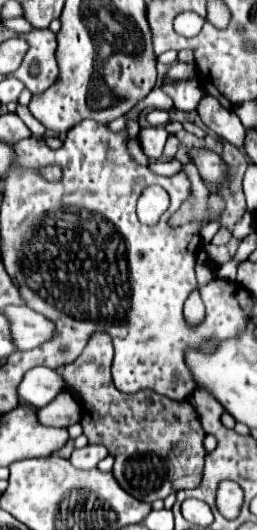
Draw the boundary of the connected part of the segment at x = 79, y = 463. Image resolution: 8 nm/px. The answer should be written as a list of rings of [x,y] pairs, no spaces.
[[[87,445],[87,447],[81,447],[81,449],[73,451],[71,463],[77,469],[93,469],[105,457],[107,457],[107,449],[103,445]]]

